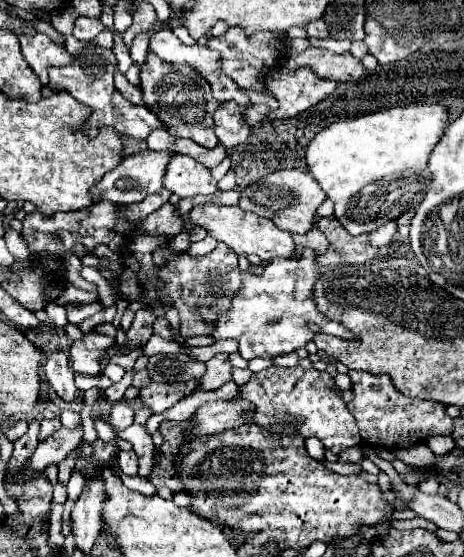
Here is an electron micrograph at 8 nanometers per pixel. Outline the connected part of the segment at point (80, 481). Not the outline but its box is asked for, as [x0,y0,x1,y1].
[62,470,87,536]

